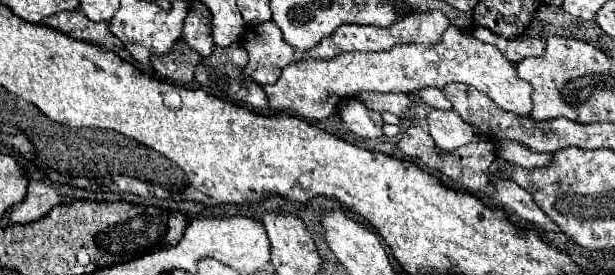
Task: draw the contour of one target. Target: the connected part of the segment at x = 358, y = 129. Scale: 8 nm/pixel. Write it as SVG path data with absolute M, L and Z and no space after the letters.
M356 99L344 101L340 109L340 117L346 123L346 127L358 137L382 137L382 125L384 125L382 115L370 111Z

